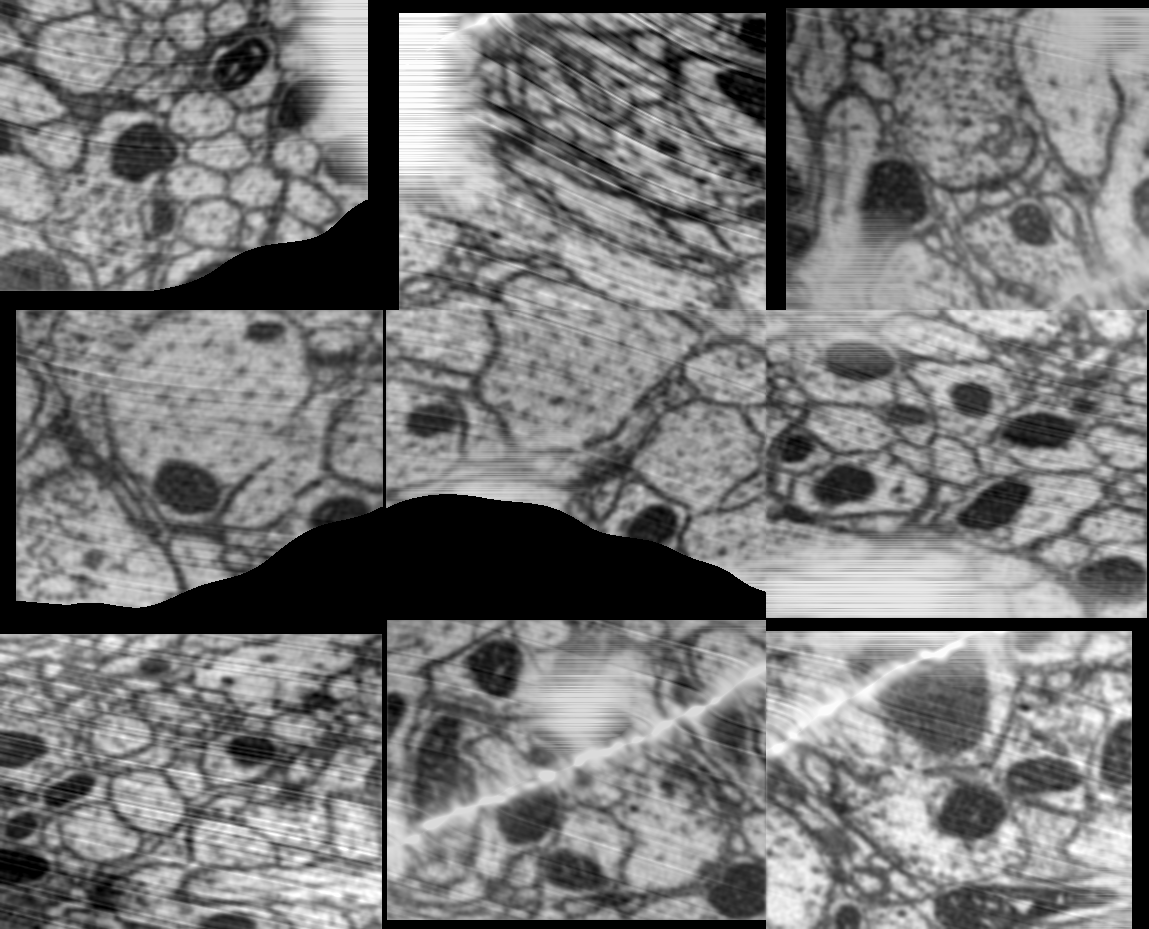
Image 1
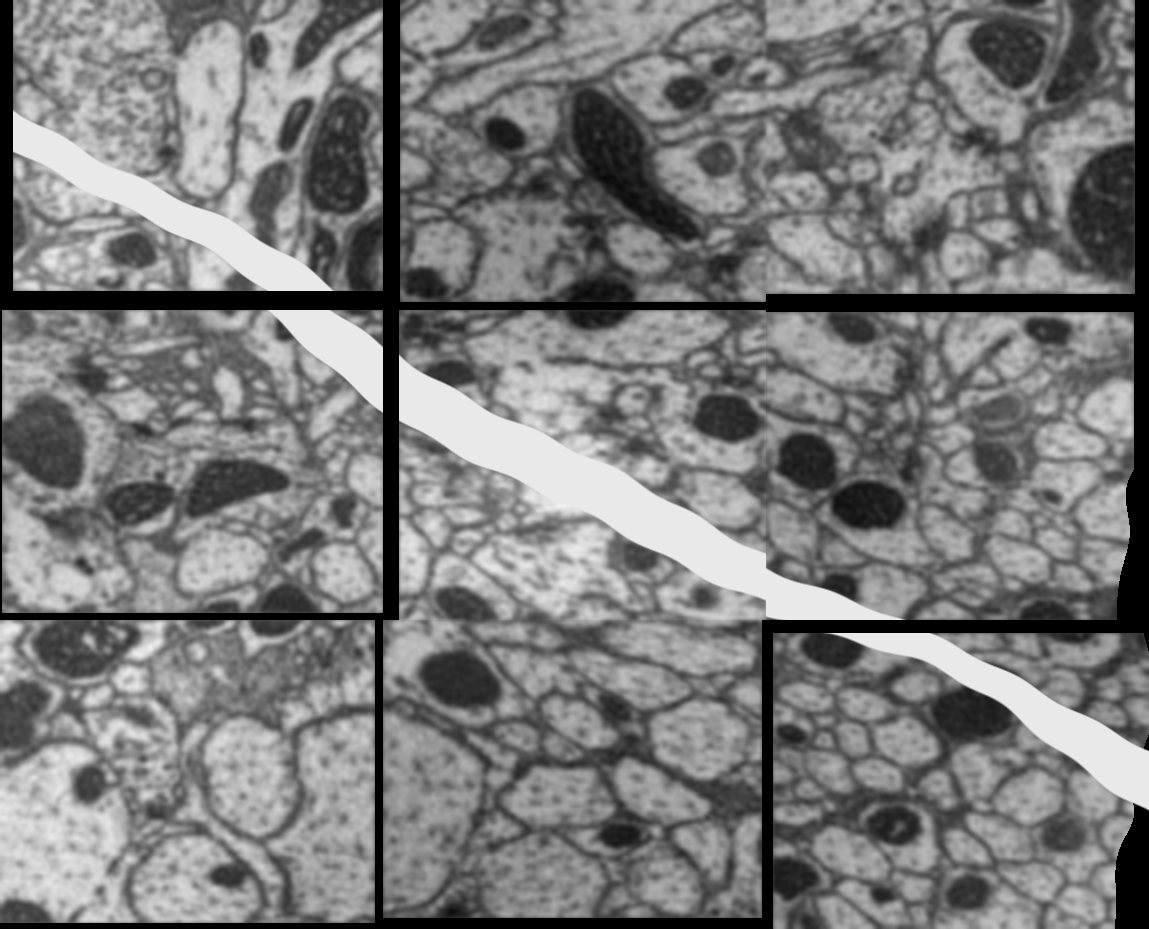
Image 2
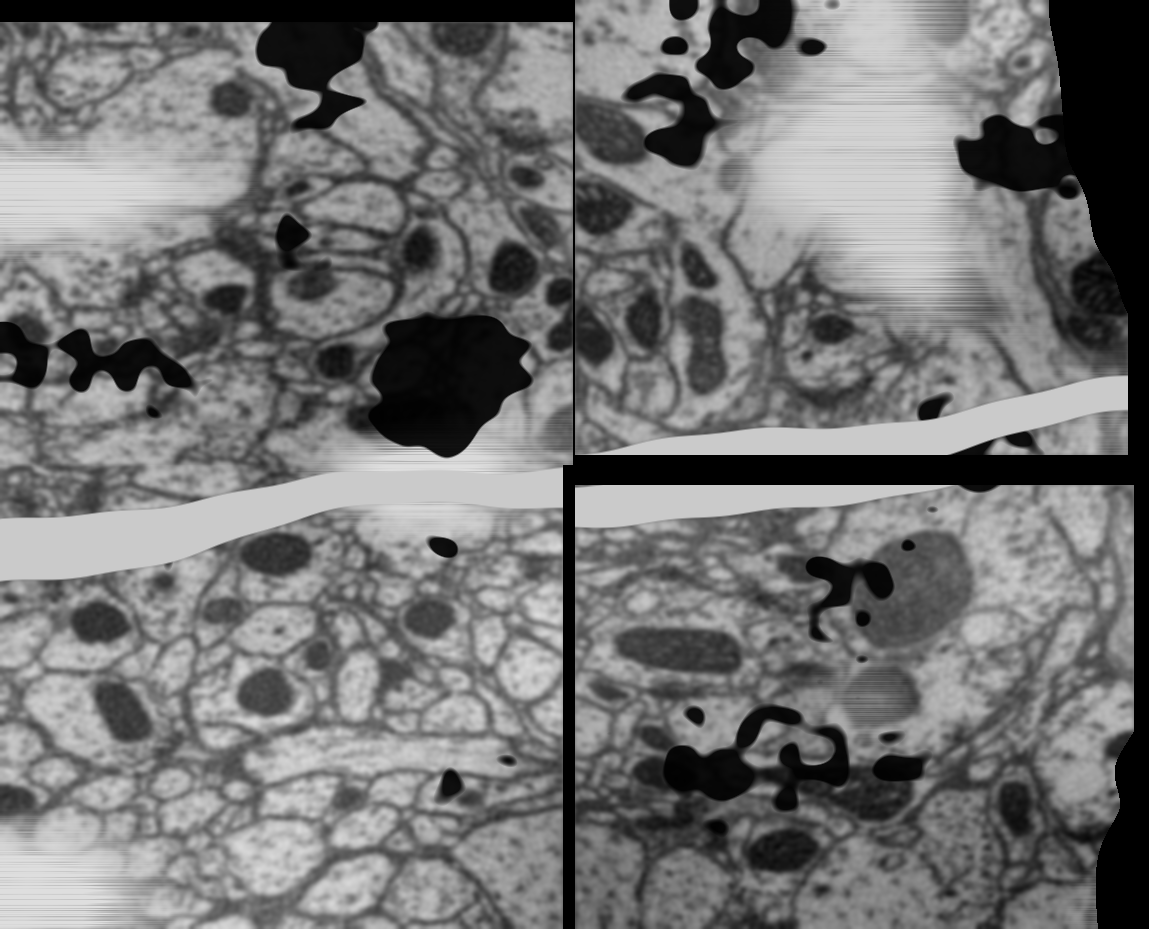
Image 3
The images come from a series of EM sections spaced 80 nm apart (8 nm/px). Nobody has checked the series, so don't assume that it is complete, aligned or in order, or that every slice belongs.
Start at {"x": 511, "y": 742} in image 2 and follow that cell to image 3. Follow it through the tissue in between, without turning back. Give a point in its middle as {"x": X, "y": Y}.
{"x": 426, "y": 828}

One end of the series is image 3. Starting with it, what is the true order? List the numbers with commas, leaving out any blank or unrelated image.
3, 1, 2

